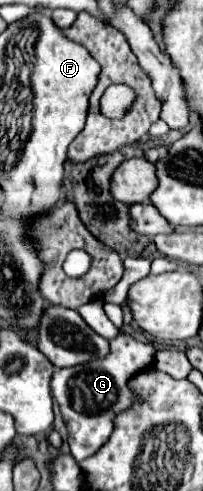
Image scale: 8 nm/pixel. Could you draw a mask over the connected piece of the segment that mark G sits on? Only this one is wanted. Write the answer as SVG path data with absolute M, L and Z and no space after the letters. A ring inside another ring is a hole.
M119 332L115 340L109 340L109 348L111 356L105 356L105 360L91 360L87 364L55 370L51 380L53 398L63 414L69 432L69 448L77 462L85 460L87 456L93 456L109 440L115 412L127 410L133 404L133 400L137 400L137 394L129 388L127 382L135 374L147 370L155 360L153 344L139 342L123 332ZM91 408L105 408L105 410L91 412Z

